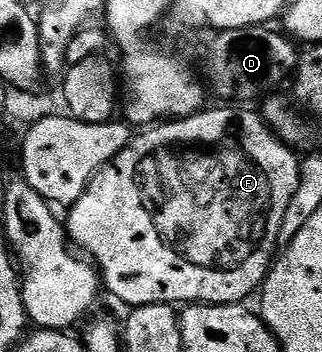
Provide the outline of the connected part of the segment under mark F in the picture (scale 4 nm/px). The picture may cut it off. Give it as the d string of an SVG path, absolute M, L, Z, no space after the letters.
M211 107L205 108L203 111L193 113L191 117L181 117L179 119L168 119L163 123L157 123L151 127L145 128L143 131L129 140L128 145L118 154L118 156L109 161L95 177L92 178L92 182L88 184L88 187L83 195L78 198L75 203L67 210L68 221L66 217L66 232L68 234L68 240L77 250L83 251L94 262L95 268L98 270L100 280L103 288L108 289L121 301L122 304L128 305L127 307L135 307L138 305L171 305L173 307L179 306L179 301L183 303L191 303L193 305L239 305L247 302L247 297L257 292L263 286L264 280L268 278L268 271L274 264L274 258L278 253L278 246L280 245L280 228L282 227L282 219L286 219L286 207L290 207L290 199L294 199L294 195L298 191L298 183L300 182L300 162L301 158L296 157L297 150L293 146L289 145L287 141L280 140L279 137L273 133L272 128L268 126L268 122L264 120L263 116L259 112L256 113L255 108L252 107L232 107L236 109L211 109Z

